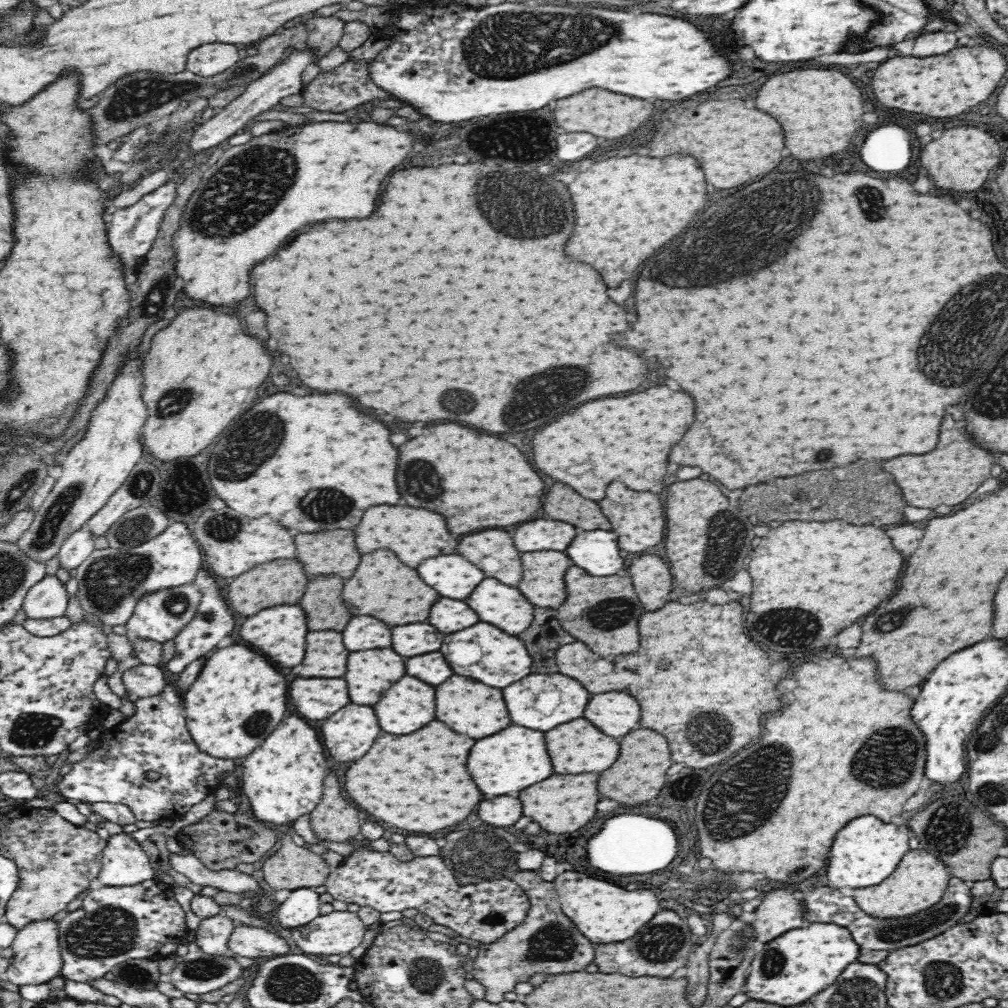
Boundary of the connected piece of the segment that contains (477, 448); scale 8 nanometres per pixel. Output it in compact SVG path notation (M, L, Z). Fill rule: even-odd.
M454 422L424 428L420 436L400 446L398 488L406 506L442 512L442 516L446 516L450 532L454 534L468 534L472 530L492 528L492 526L512 526L522 520L530 520L538 512L544 496L544 482L524 456L520 472L520 450L514 444L508 444L498 436L480 434L478 430L474 434L472 428Z

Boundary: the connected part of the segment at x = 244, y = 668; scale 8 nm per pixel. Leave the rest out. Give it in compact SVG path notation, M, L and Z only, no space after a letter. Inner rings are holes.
M244 644L217 650L202 664L198 678L182 694L184 715L193 741L202 752L239 762L286 716L288 682L274 664Z

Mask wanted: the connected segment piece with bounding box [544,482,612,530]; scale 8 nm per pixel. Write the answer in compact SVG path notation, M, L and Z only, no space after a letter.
M554 484L544 498L544 514L552 520L566 520L582 530L610 528L608 518L602 514L596 502L582 498L576 490L566 484Z

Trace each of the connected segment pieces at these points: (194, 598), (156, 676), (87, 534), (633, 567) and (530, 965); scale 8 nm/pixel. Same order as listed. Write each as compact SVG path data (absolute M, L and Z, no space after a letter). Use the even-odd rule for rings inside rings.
M190 583L142 594L134 606L133 615L130 616L126 624L129 640L149 638L161 643L172 640L194 618L200 598L202 598L202 593Z
M138 664L122 672L125 690L136 698L158 696L166 686L162 669L150 664Z
M86 525L78 528L76 532L68 534L66 540L60 546L59 558L61 566L68 568L68 570L78 568L94 552L94 539L95 535L87 529Z
M640 556L630 564L630 578L646 610L662 608L672 592L672 574L660 556Z
M518 868L508 876L526 894L530 907L522 924L510 928L504 936L490 942L478 942L478 953L473 965L468 967L472 979L485 988L485 999L496 1004L504 1000L506 992L512 992L516 984L529 982L535 974L568 974L578 972L592 964L592 942L578 930L573 920L564 915L558 903L553 882L544 880L536 870Z

